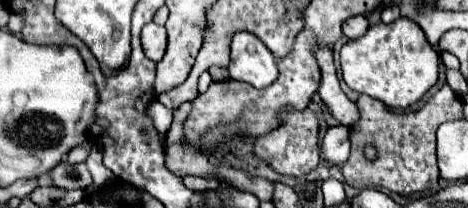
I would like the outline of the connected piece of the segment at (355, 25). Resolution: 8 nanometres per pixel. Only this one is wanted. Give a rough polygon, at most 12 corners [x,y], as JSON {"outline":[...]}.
{"outline":[[353,16],[343,22],[343,34],[355,40],[367,32],[365,16]]}

